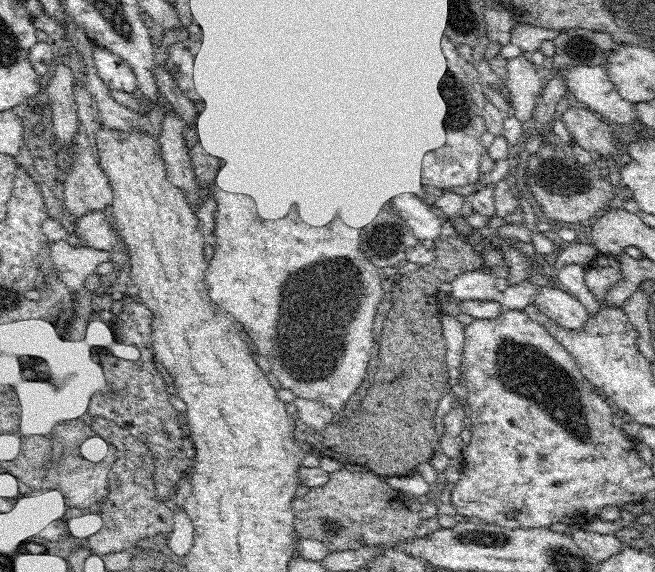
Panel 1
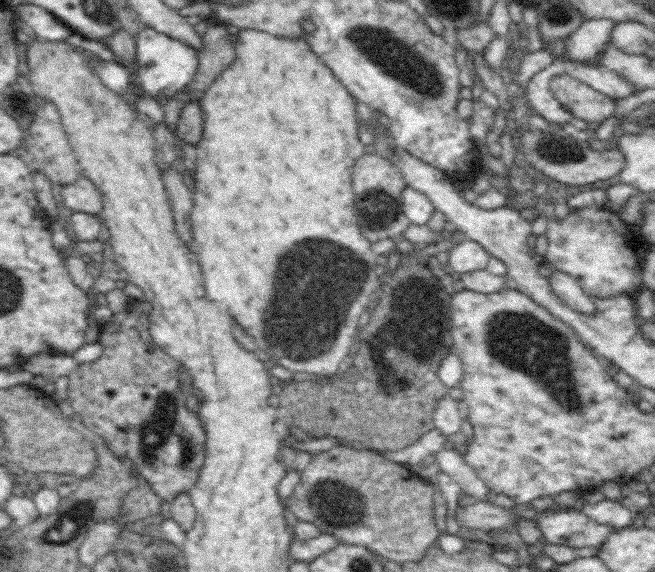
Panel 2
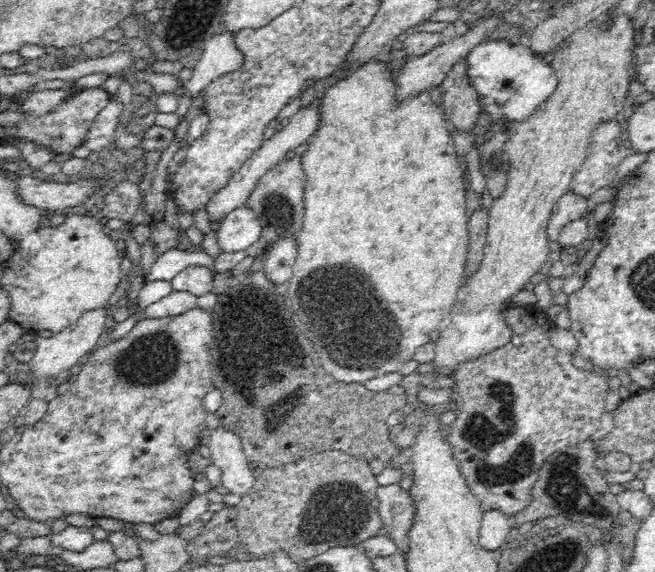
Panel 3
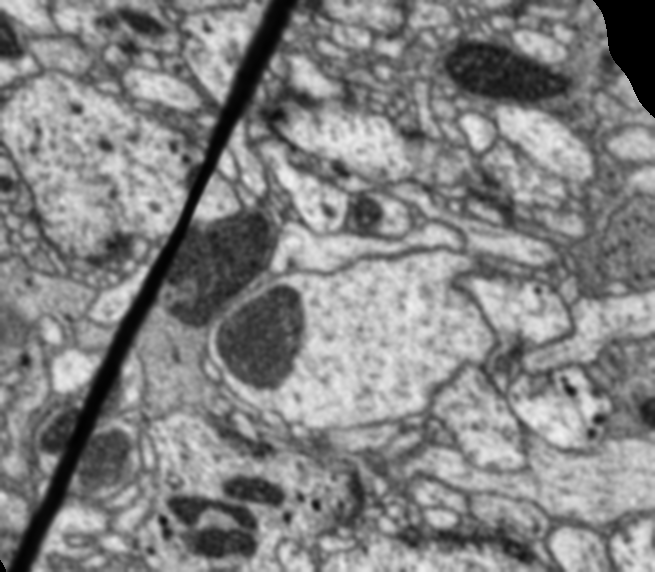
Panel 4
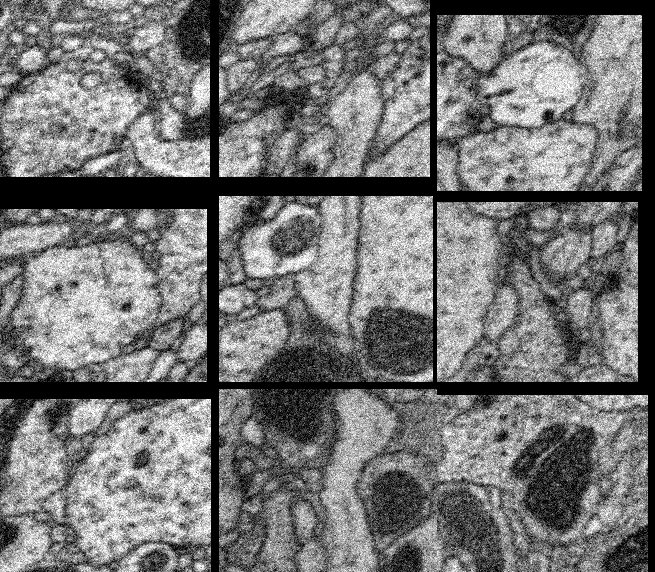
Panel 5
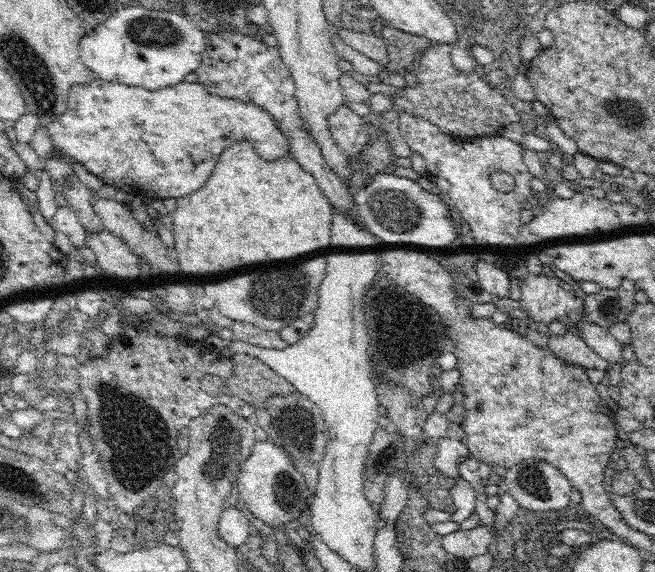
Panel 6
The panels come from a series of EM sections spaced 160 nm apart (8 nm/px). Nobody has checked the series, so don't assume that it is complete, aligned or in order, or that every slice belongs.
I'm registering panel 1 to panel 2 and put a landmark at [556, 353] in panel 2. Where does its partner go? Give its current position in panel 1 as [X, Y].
[552, 381]

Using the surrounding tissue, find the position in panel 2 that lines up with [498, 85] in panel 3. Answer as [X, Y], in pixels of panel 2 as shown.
[146, 77]

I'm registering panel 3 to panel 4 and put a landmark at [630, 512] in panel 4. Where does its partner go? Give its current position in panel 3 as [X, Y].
[640, 57]

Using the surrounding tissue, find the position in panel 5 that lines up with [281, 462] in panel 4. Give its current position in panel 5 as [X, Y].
[495, 373]

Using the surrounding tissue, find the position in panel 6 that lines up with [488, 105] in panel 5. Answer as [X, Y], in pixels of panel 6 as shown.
[188, 76]

